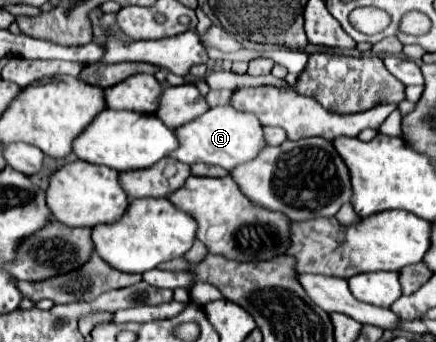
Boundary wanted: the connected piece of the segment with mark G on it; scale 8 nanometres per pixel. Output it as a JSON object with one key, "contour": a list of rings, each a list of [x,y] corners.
{"contour":[[[229,105],[213,107],[205,111],[201,117],[189,121],[189,125],[181,125],[175,131],[177,131],[179,149],[173,151],[173,159],[187,165],[201,161],[207,165],[219,165],[229,171],[245,161],[255,159],[257,153],[265,147],[263,127],[259,125],[257,117],[251,117],[249,113],[239,113]]]}

